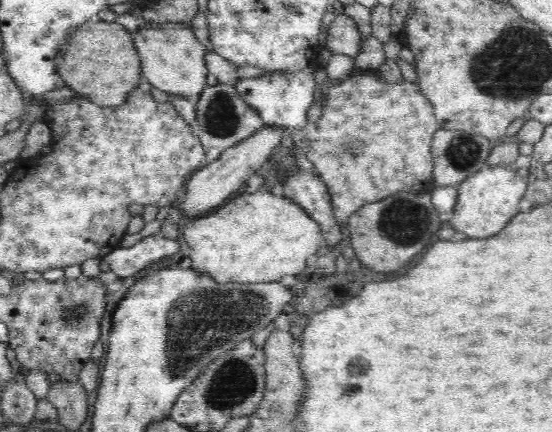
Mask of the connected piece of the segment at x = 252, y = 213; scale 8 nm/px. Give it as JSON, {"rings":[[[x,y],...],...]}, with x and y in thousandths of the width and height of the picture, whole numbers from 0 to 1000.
{"rings":[[[487,440],[438,449],[370,500],[350,505],[330,530],[332,551],[346,576],[348,625],[382,639],[395,657],[484,655],[507,650],[509,639],[542,639],[558,620],[558,602],[572,593],[585,567],[578,521],[553,484]]]}

